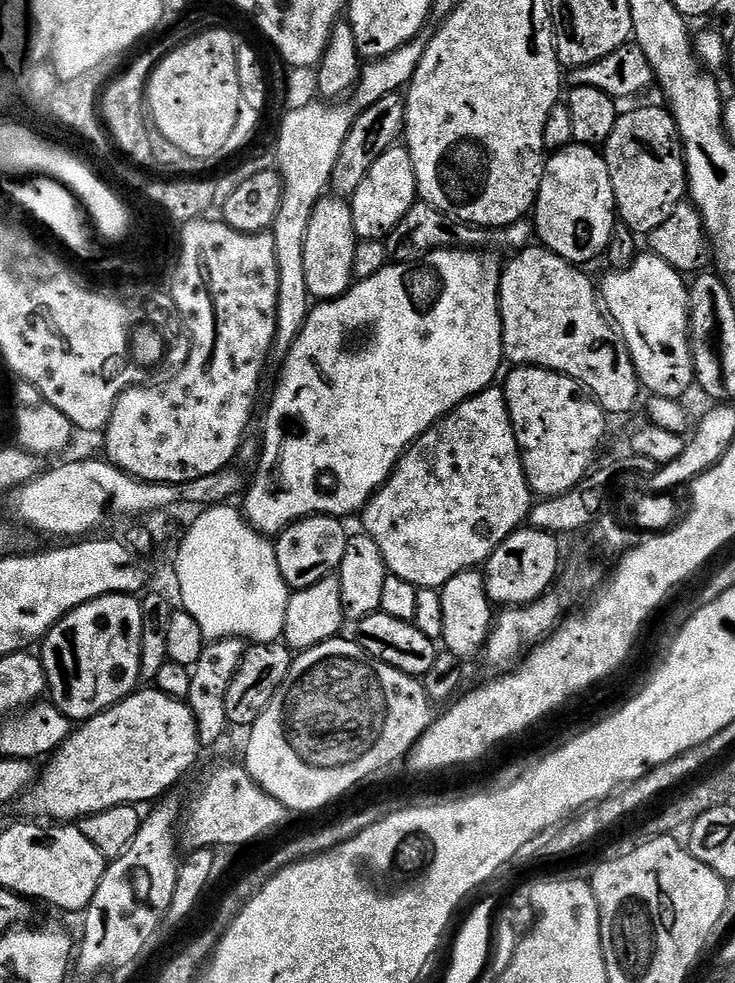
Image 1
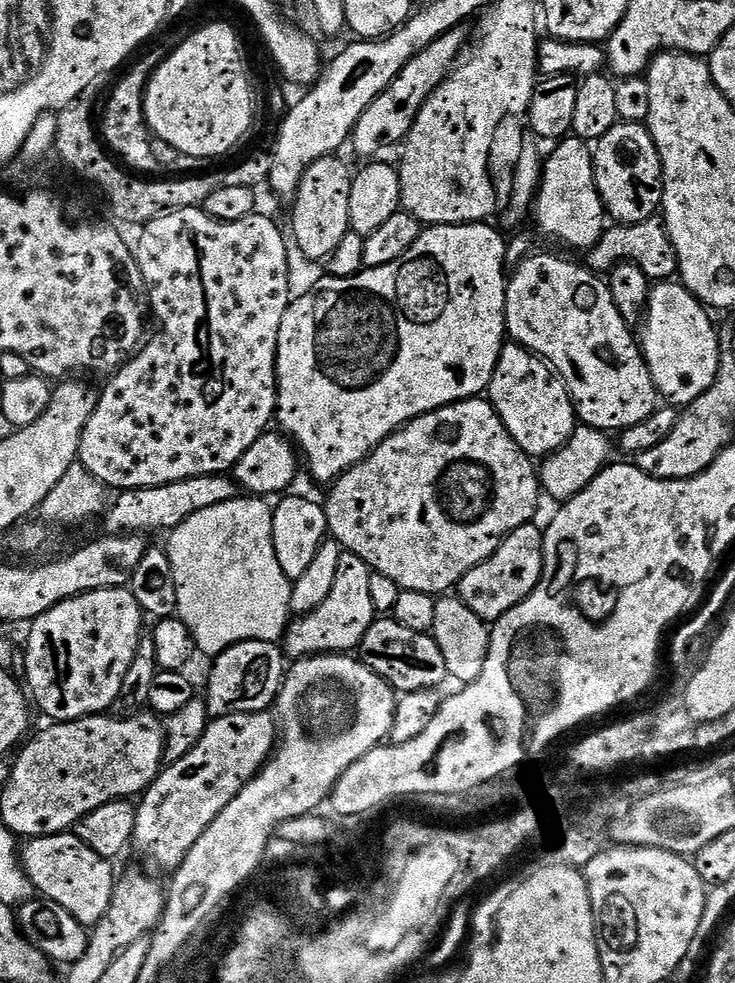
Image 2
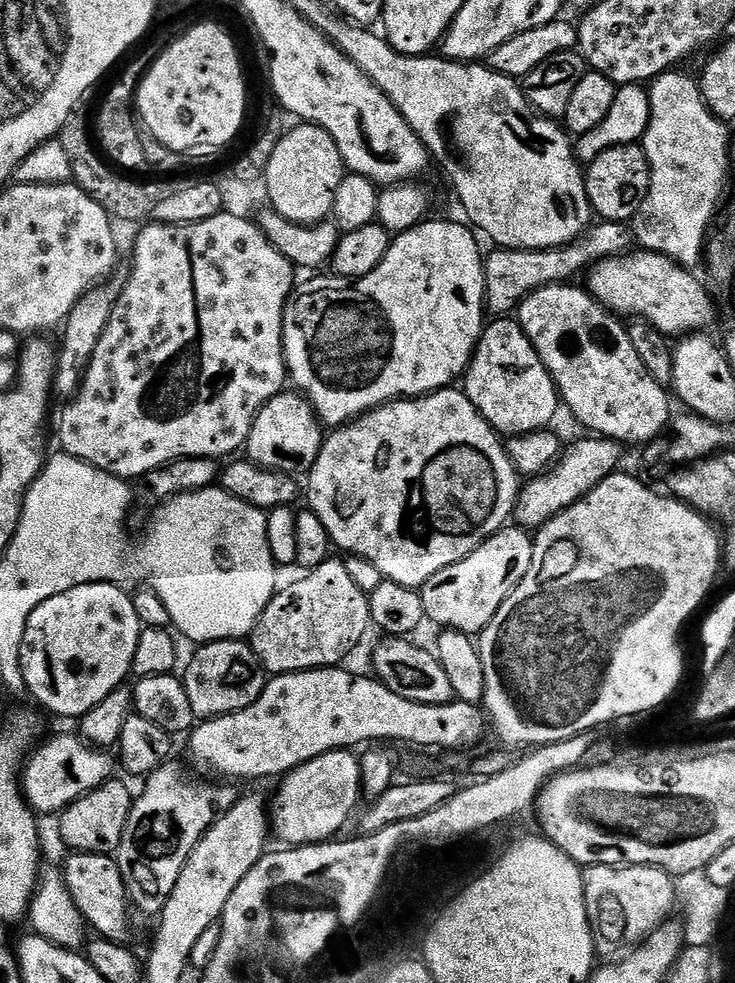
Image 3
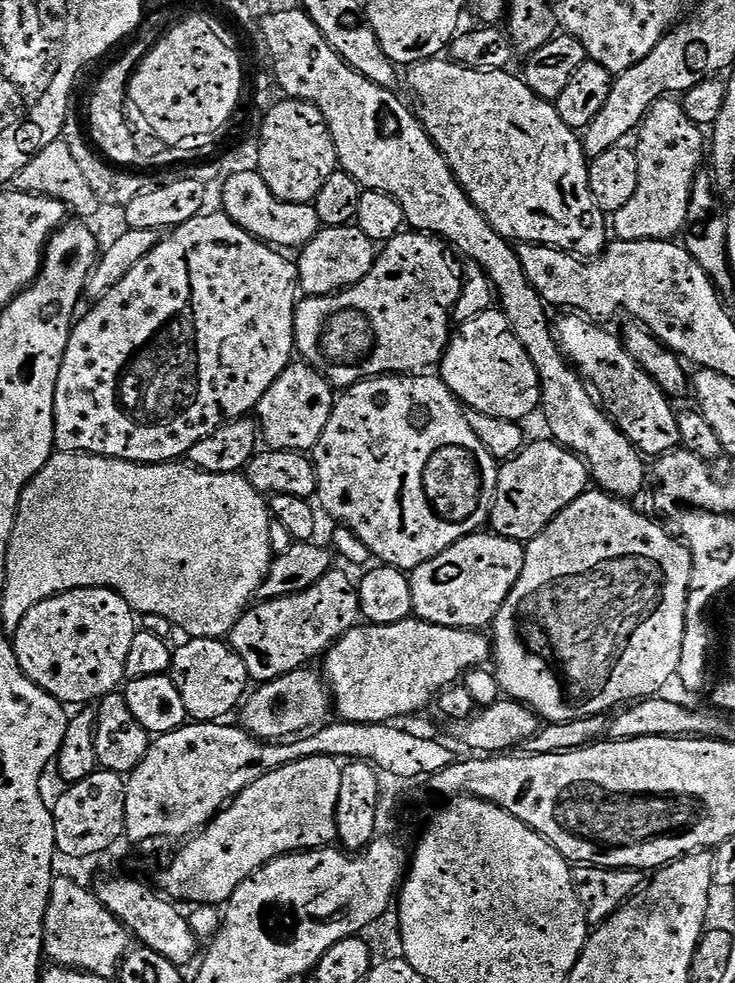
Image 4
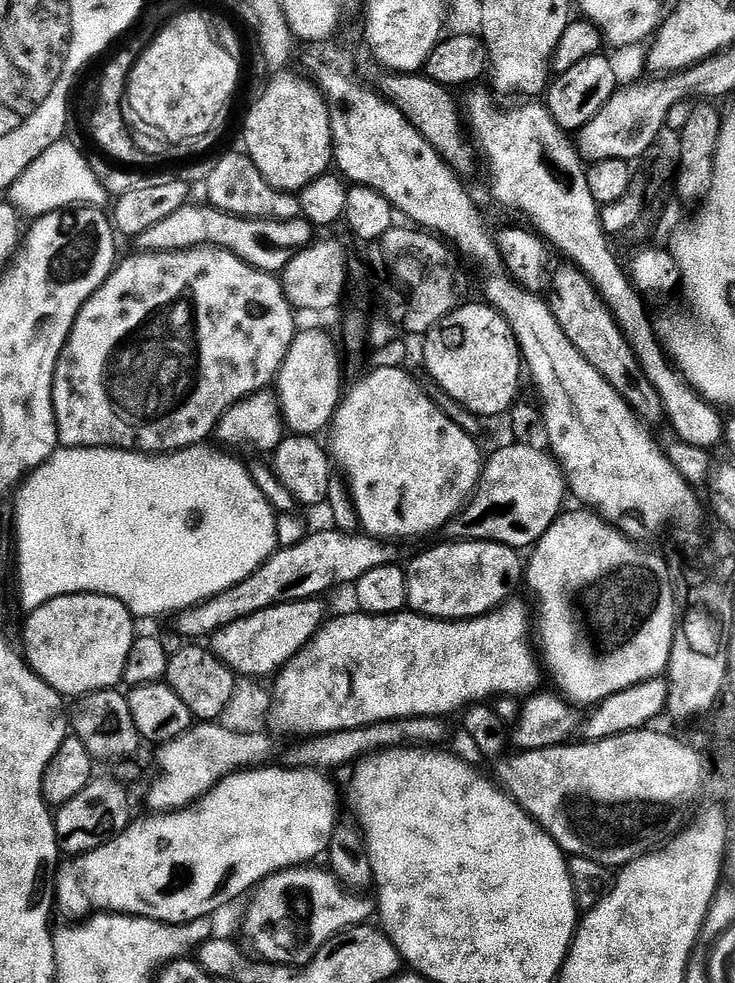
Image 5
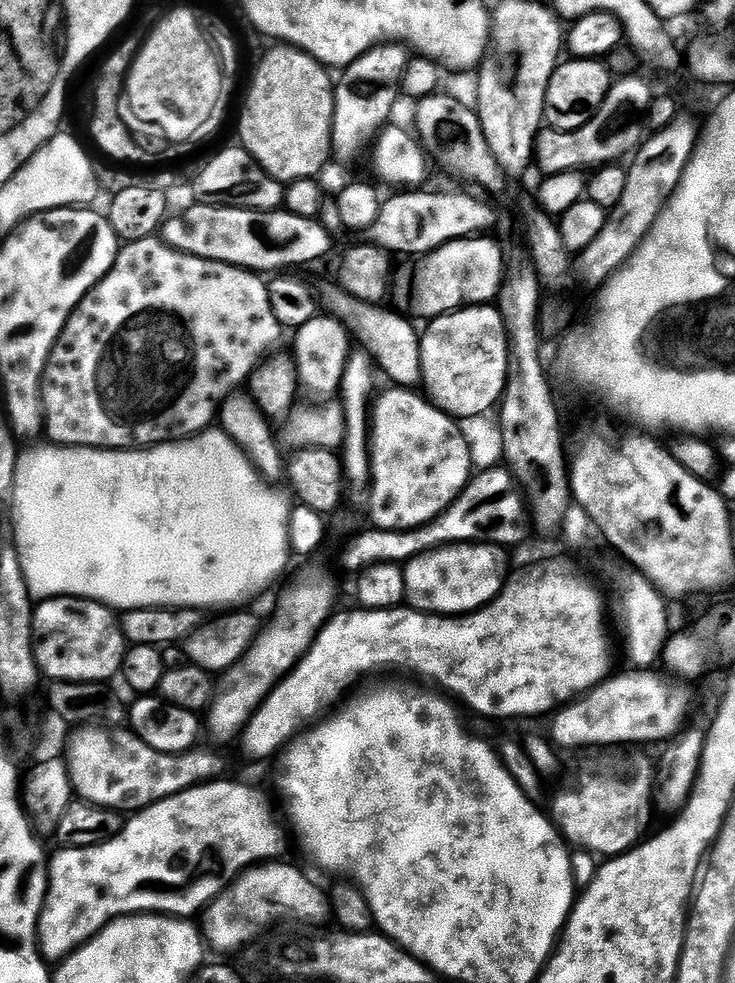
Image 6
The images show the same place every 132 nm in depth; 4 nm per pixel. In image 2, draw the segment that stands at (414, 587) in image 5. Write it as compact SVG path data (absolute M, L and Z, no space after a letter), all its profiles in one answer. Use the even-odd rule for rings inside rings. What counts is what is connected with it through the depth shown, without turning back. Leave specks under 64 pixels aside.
M535 523L524 524L505 536L490 558L486 558L474 570L470 570L458 585L458 597L462 603L485 622L495 622L522 602L538 586L544 569L544 533Z

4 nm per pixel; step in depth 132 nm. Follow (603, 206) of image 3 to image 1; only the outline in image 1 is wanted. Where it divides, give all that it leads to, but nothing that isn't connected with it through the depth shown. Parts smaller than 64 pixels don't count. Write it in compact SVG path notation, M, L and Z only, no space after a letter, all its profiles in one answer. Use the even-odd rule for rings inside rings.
M667 107L636 108L633 112L621 111L616 117L614 130L610 134L610 138L602 146L602 155L606 166L610 170L610 186L614 186L614 202L616 203L616 214L619 223L624 224L635 234L647 234L658 230L658 226L662 226L662 222L666 222L666 218L670 218L670 214L685 199L688 191L688 171L686 170L686 162L684 161L684 143L680 141L680 131L676 125L676 119L668 111Z

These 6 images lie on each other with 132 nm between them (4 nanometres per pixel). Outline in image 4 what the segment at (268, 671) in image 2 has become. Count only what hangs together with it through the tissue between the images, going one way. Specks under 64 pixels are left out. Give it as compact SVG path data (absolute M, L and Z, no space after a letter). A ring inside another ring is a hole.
M202 636L185 641L172 654L170 675L174 686L178 686L178 694L182 694L182 702L193 721L223 721L236 707L237 711L249 695L250 677L246 662L242 662L231 643L223 639Z

